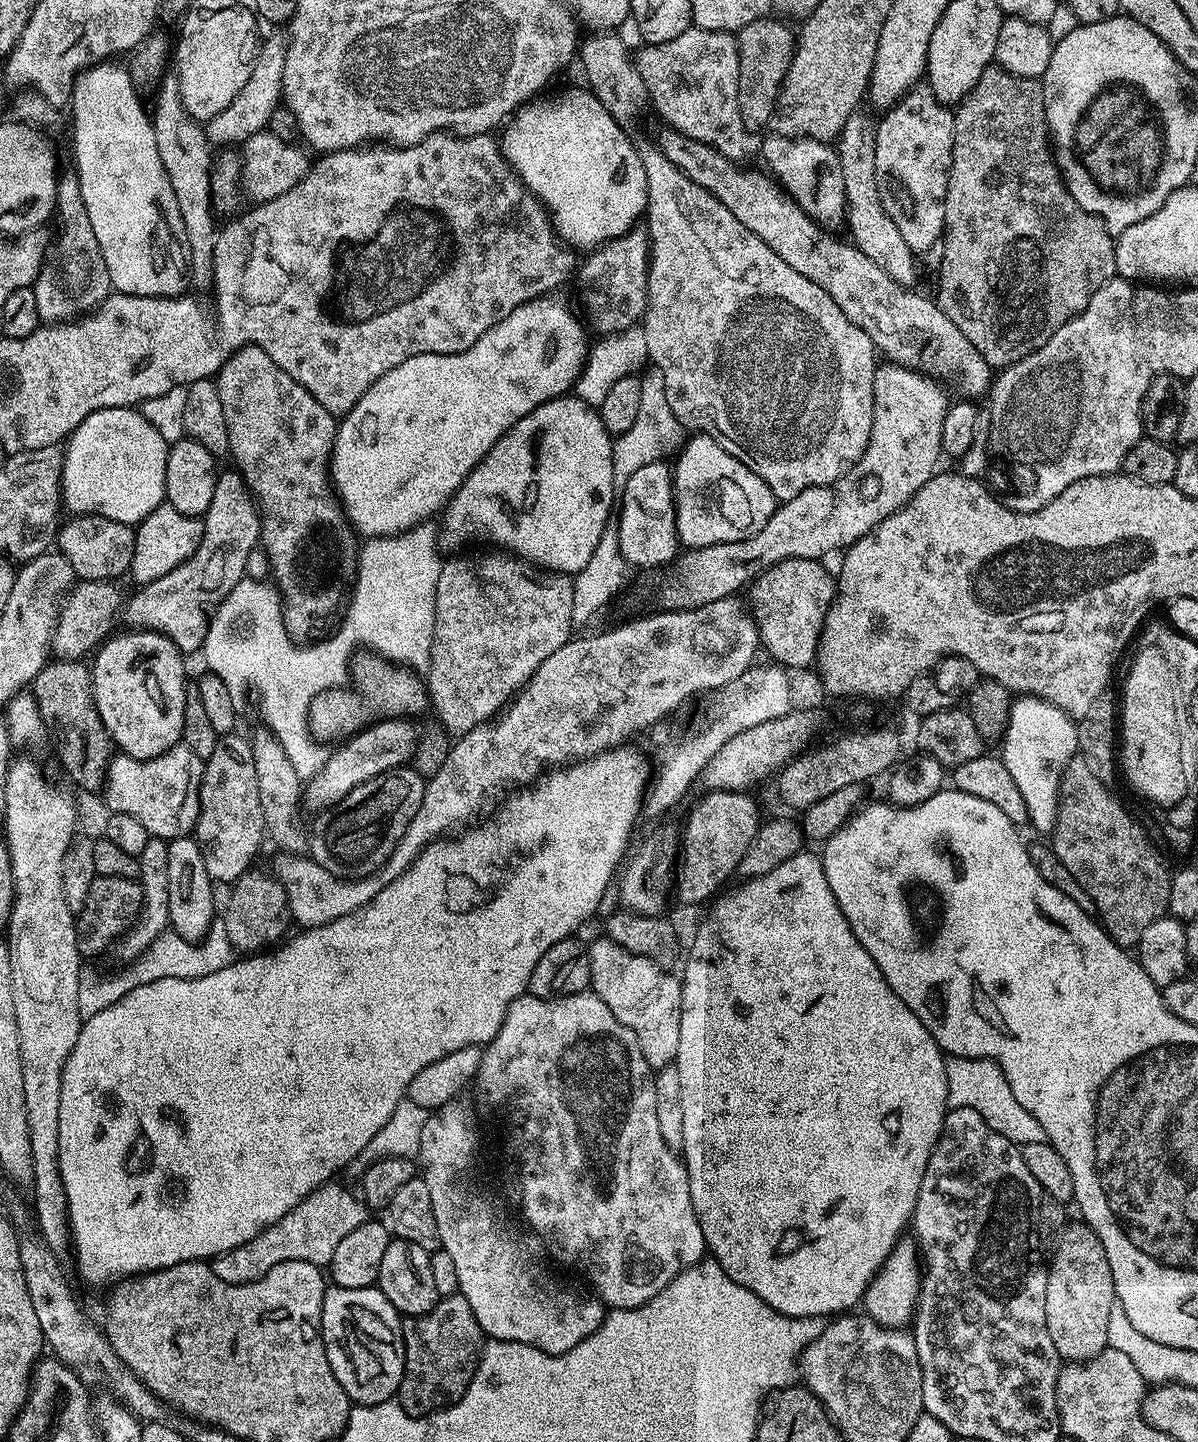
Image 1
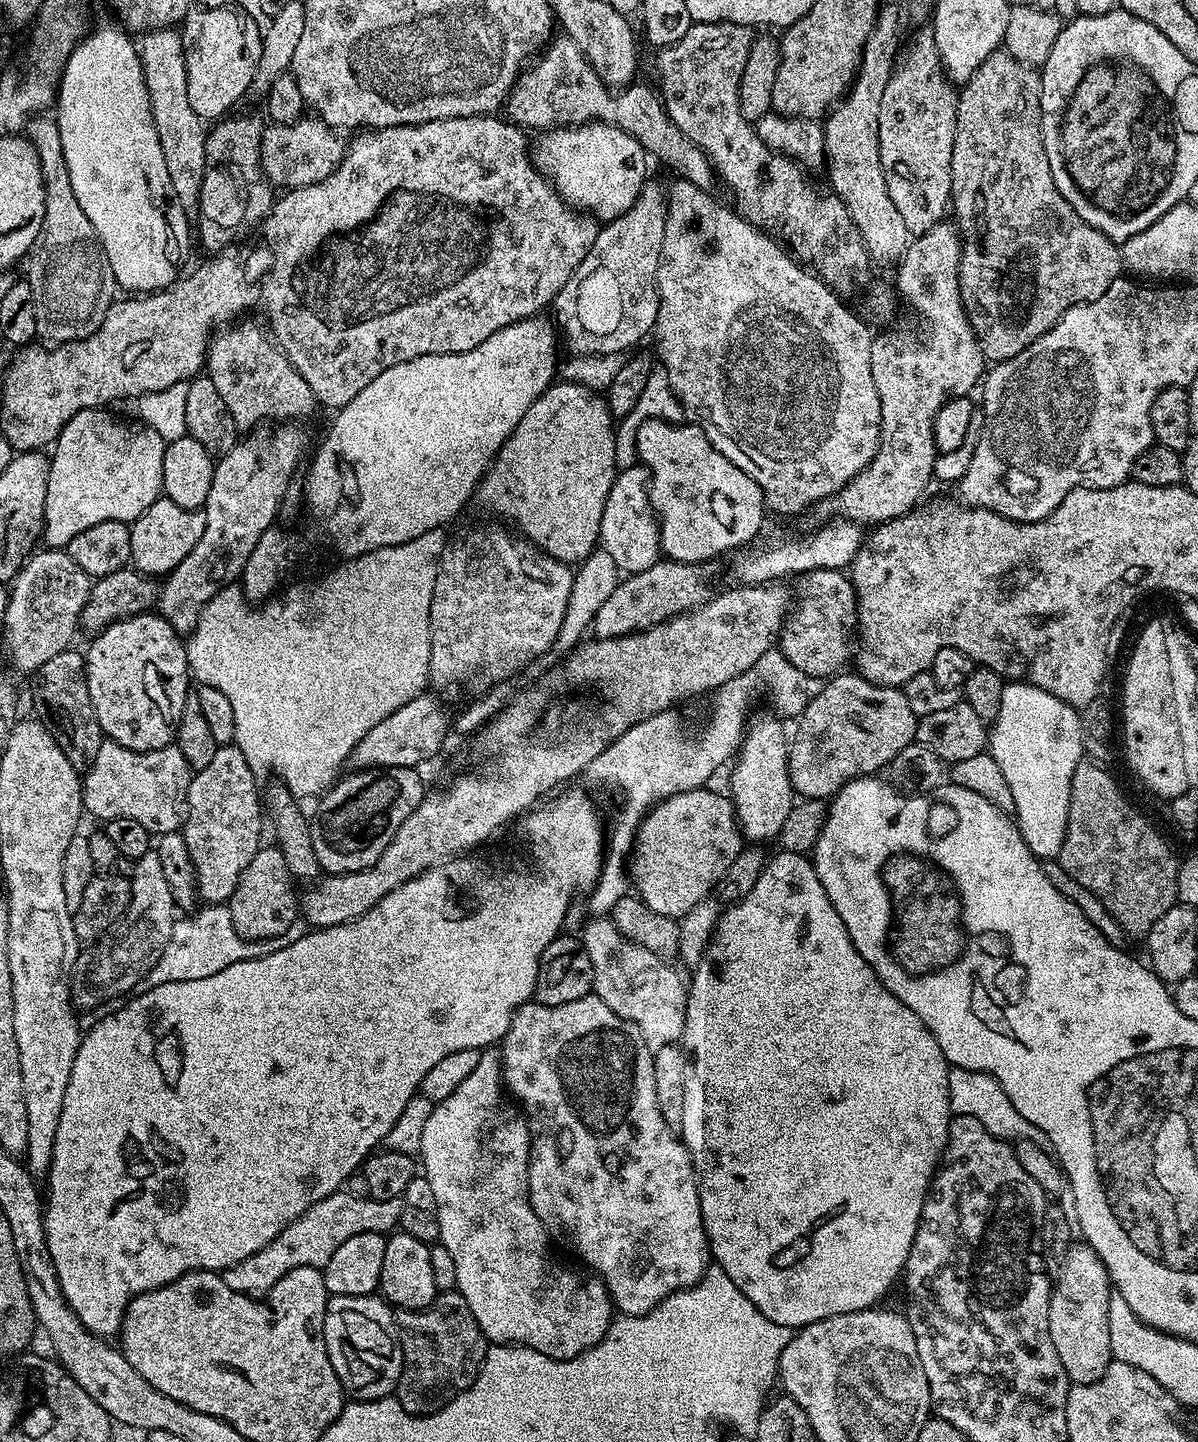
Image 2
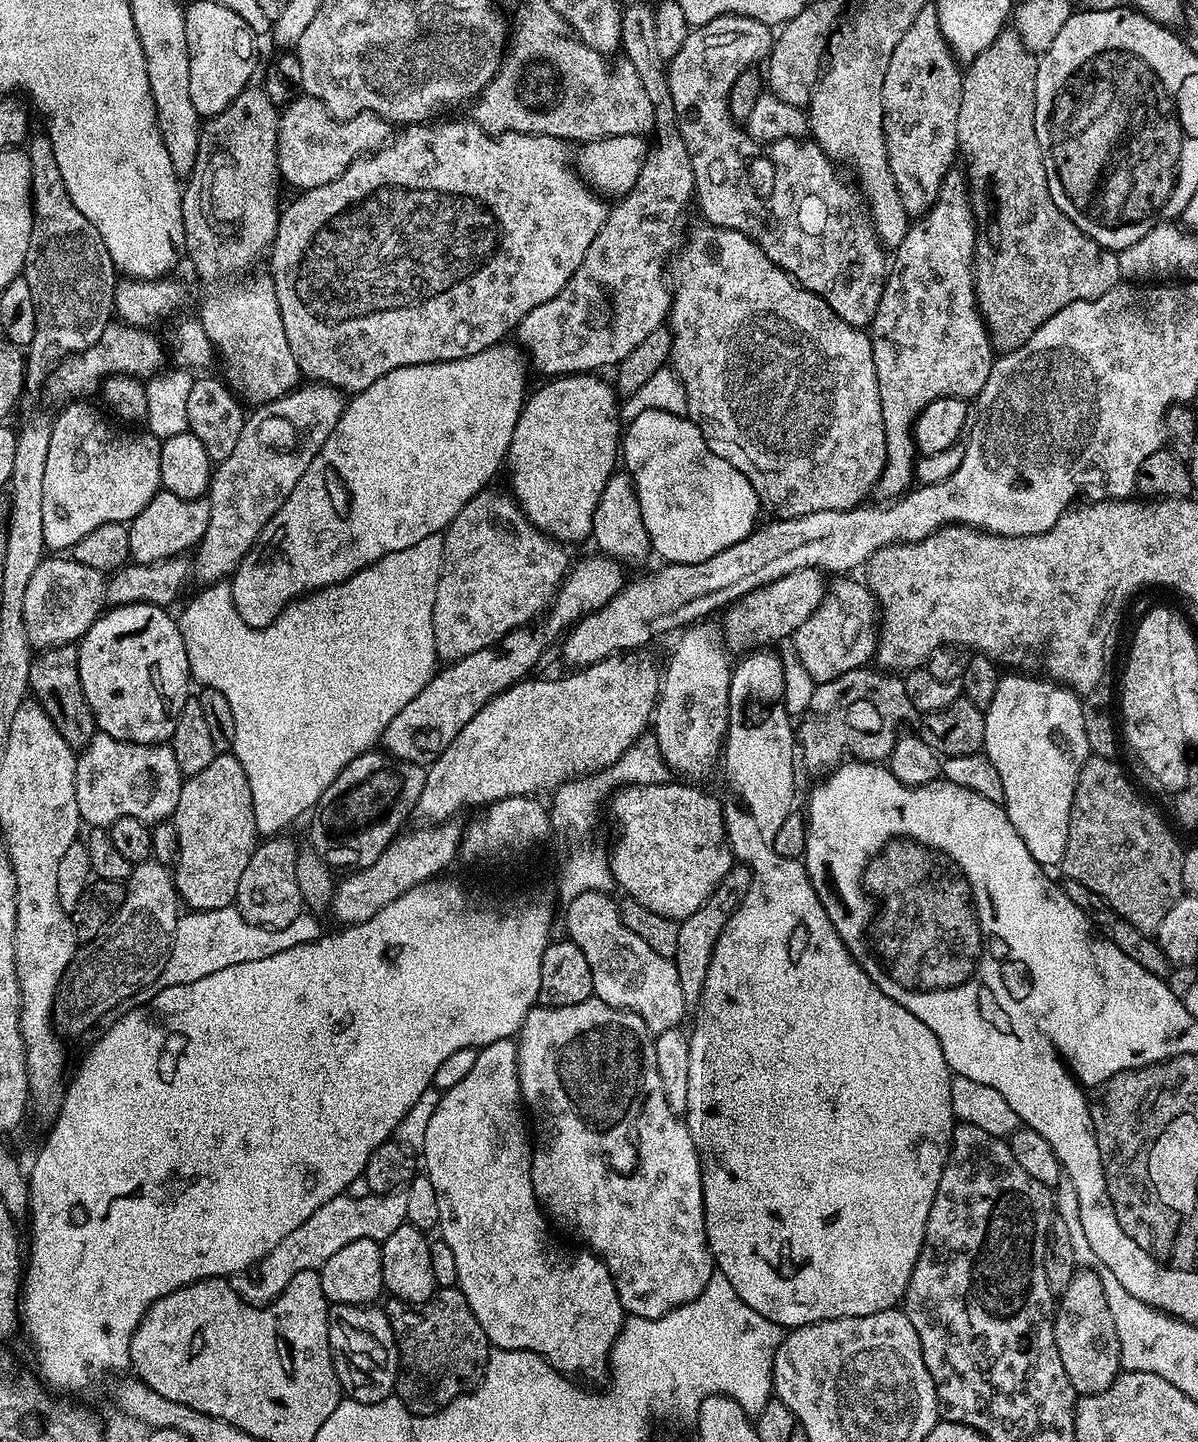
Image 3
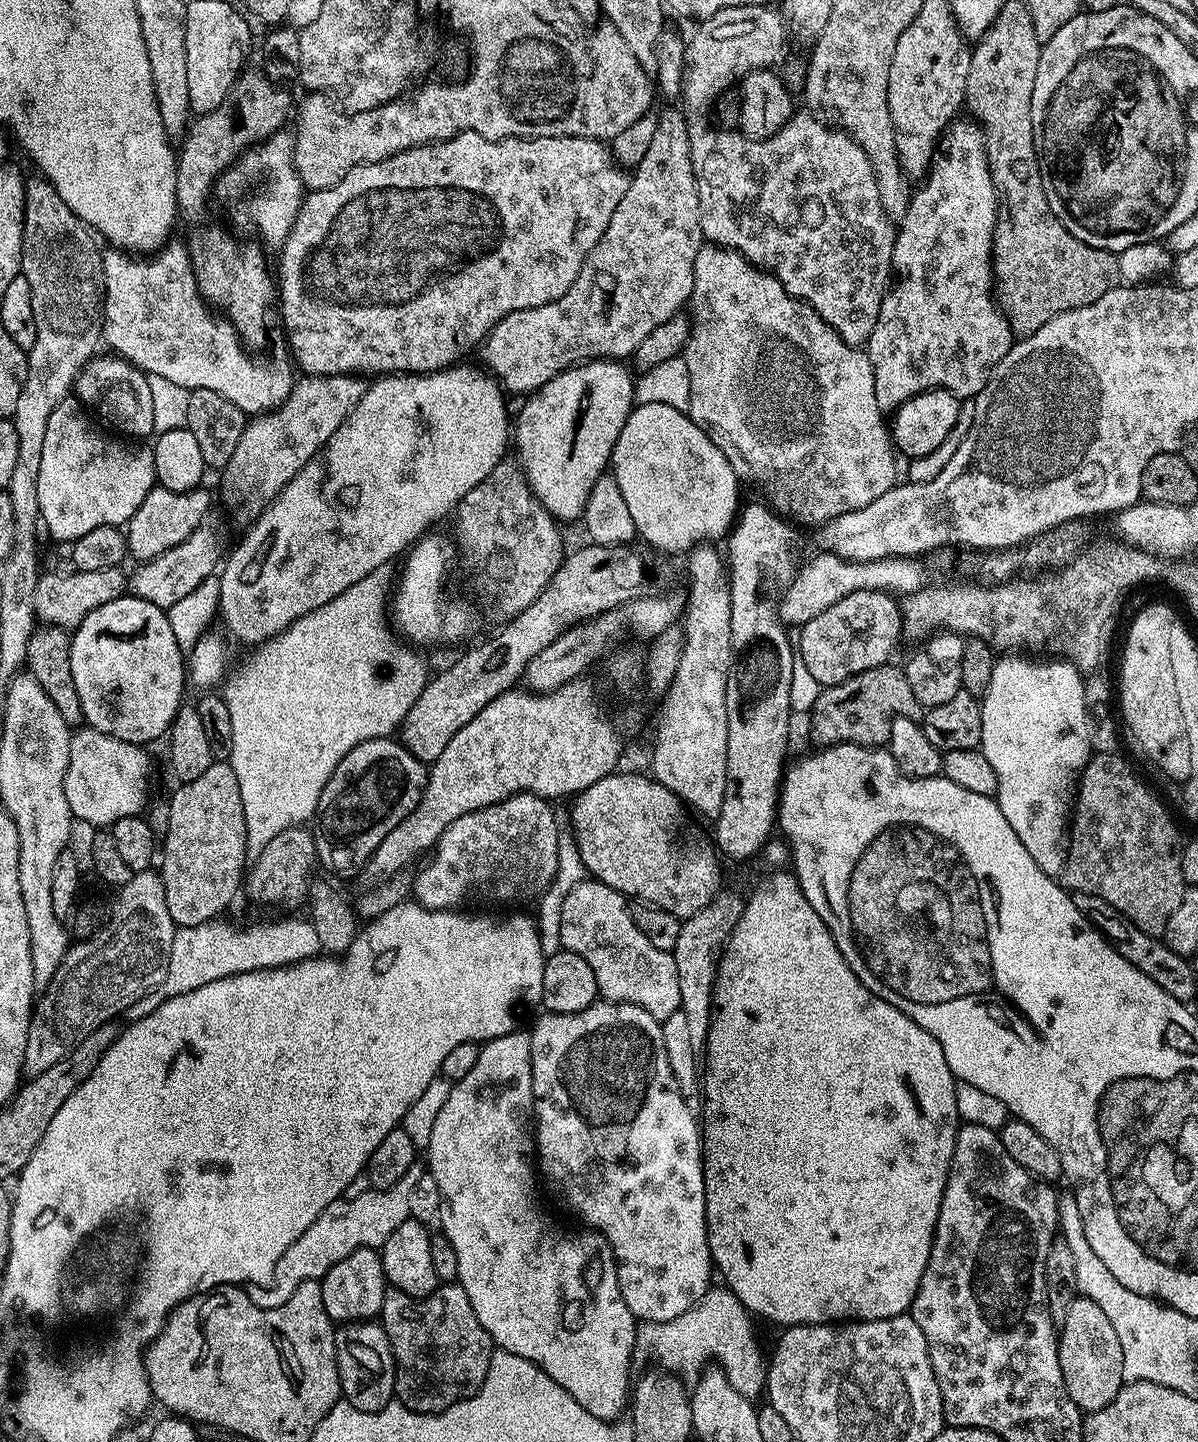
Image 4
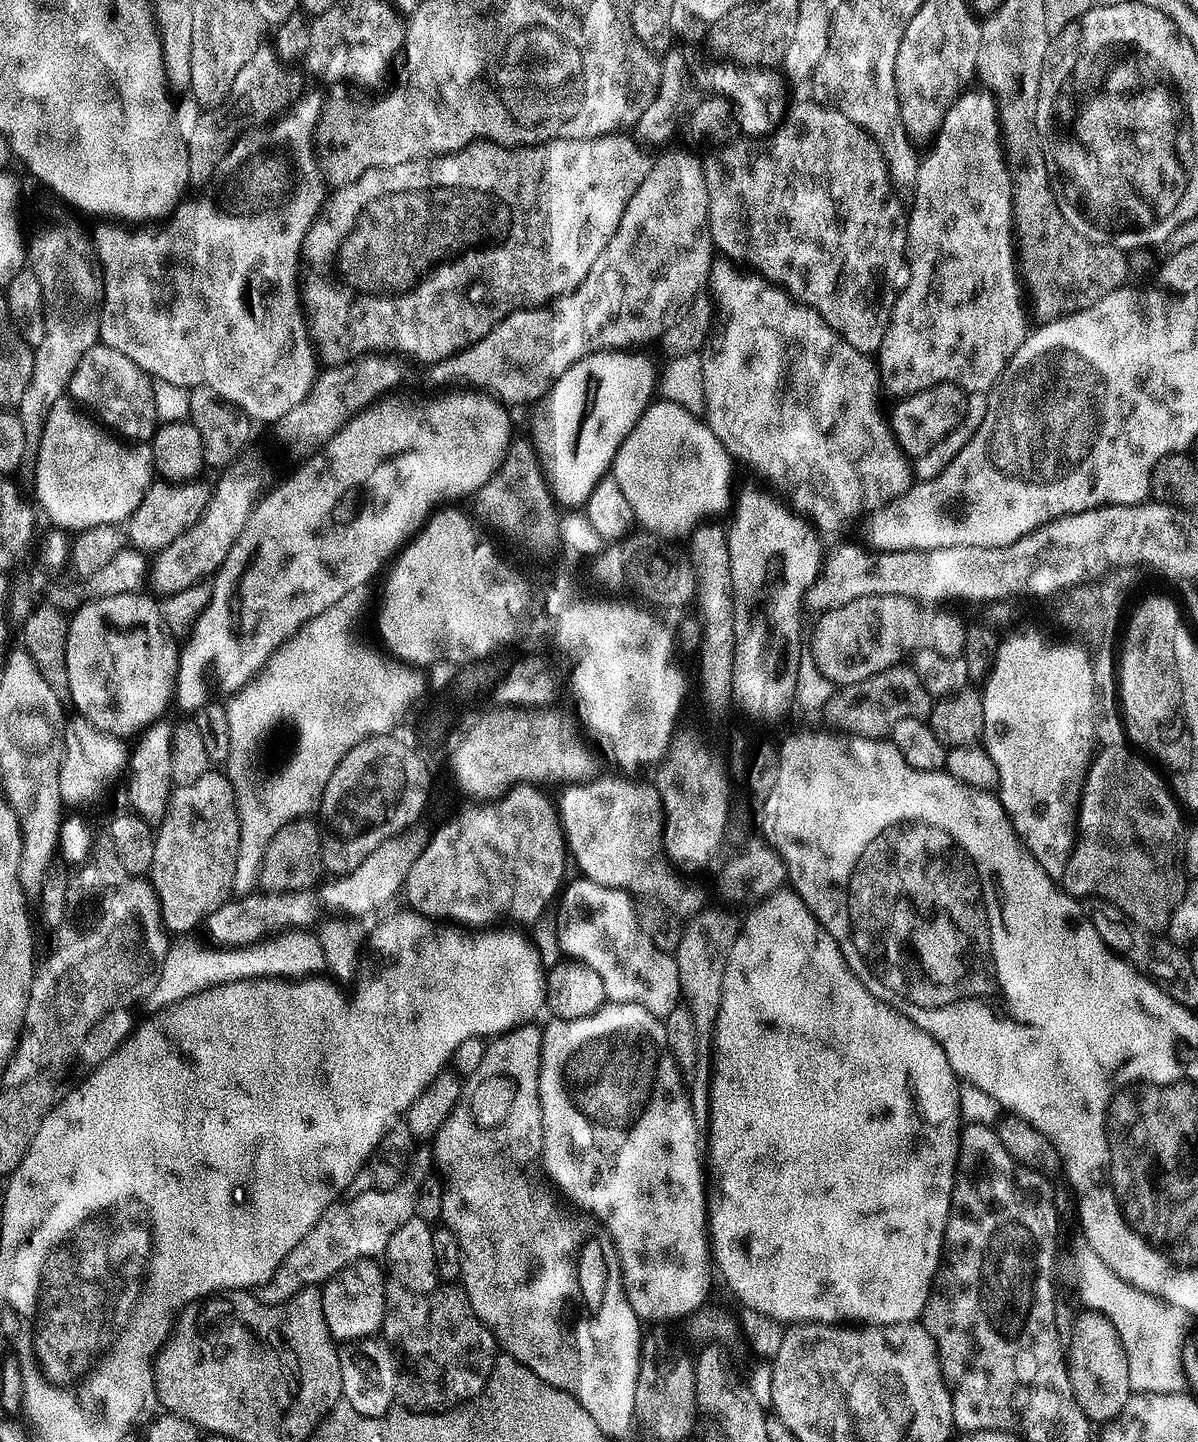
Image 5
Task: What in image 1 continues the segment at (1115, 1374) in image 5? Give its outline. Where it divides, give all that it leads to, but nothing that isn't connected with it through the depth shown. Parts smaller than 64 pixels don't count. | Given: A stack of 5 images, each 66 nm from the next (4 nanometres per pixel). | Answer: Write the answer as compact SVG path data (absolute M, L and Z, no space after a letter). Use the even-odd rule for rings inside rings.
M1069 1223L1059 1236L1056 1253L1050 1256L1048 1264L1046 1330L1050 1330L1050 1342L1054 1342L1054 1350L1058 1350L1061 1361L1092 1360L1108 1347L1106 1330L1110 1310L1118 1306L1114 1274L1110 1274L1110 1262L1106 1262L1106 1250L1098 1234L1087 1224Z

